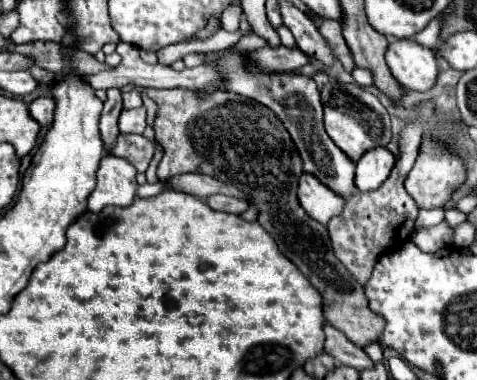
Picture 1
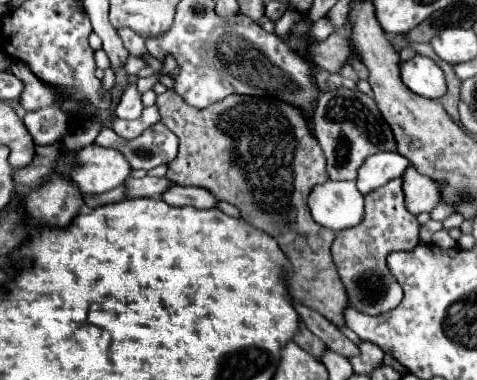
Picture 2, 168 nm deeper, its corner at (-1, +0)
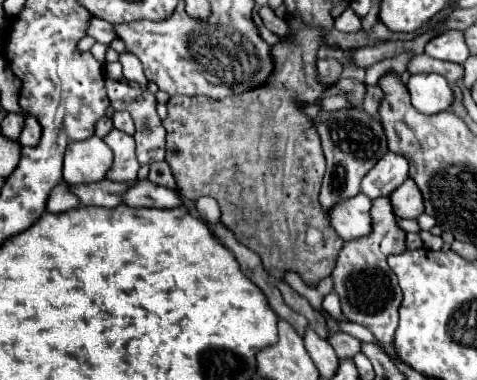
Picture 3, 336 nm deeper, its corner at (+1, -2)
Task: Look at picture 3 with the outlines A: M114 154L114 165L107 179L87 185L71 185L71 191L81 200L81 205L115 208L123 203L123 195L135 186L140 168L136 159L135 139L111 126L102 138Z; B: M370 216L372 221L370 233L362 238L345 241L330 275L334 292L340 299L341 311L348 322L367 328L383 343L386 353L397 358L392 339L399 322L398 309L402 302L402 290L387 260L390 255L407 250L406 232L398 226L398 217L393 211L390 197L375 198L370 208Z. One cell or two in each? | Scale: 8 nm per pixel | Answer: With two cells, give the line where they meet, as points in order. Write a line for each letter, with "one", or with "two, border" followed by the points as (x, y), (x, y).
A: two, border (107, 179), (114, 181), (136, 180)
B: one

